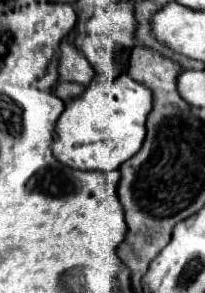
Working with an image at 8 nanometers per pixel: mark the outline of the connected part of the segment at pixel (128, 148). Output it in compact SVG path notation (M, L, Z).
M128 74L118 76L112 82L90 84L78 98L64 102L64 112L60 114L54 126L56 128L56 138L52 142L54 158L76 170L100 170L100 172L118 170L122 162L126 162L140 150L146 134L144 122L150 110L152 110L152 92L146 86L128 78Z

